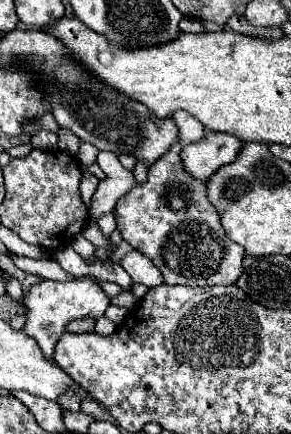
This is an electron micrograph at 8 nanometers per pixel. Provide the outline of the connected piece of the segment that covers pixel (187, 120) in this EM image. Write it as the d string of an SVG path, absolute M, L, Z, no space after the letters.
M181 109L173 113L173 119L179 127L179 143L175 143L165 157L151 165L149 177L143 185L131 189L119 199L115 207L117 227L133 249L145 253L153 261L153 265L161 271L165 285L231 285L241 277L245 251L241 245L225 237L217 211L205 197L205 183L193 181L193 177L181 169L179 159L183 145L199 141L205 135L205 127Z

